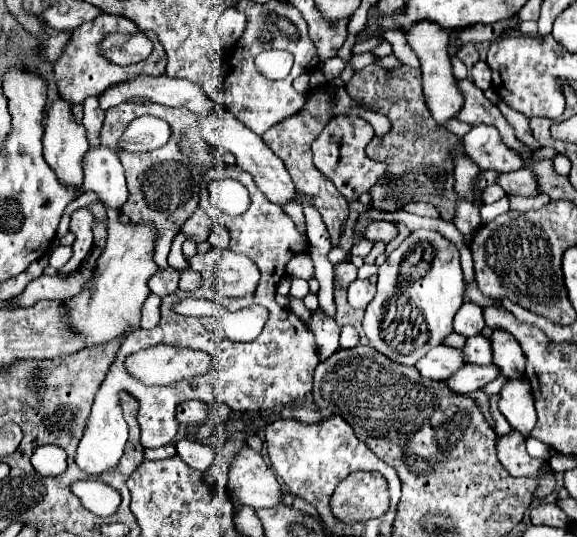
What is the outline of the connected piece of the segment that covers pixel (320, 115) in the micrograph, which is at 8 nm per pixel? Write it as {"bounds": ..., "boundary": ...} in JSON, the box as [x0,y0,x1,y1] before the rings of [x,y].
{"bounds":[263,83,349,245],"boundary":[[[329,83],[315,87],[315,89],[309,89],[303,109],[297,111],[291,117],[279,121],[269,131],[265,131],[263,141],[285,163],[285,169],[289,171],[289,175],[293,179],[297,195],[299,197],[309,197],[309,195],[313,197],[311,203],[321,213],[321,217],[323,217],[323,221],[329,229],[333,245],[337,245],[339,235],[341,235],[341,225],[345,223],[347,213],[349,213],[347,201],[345,201],[345,197],[341,197],[341,193],[337,193],[335,185],[313,165],[313,159],[311,159],[311,143],[317,139],[317,135],[323,131],[323,127],[333,119],[333,111],[331,111],[333,109],[333,97],[335,97],[335,87],[329,85]]]}

